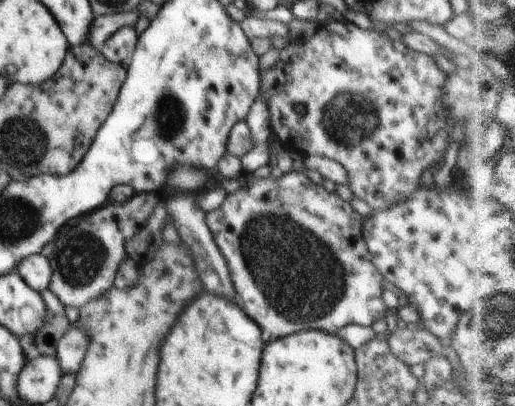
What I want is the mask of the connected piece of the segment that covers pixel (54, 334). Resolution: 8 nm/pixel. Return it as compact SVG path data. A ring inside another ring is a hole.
M50 289L40 292L46 305L46 316L42 328L34 334L24 334L19 337L20 347L24 354L24 362L38 358L39 356L56 356L58 342L71 323L64 312L64 305Z

